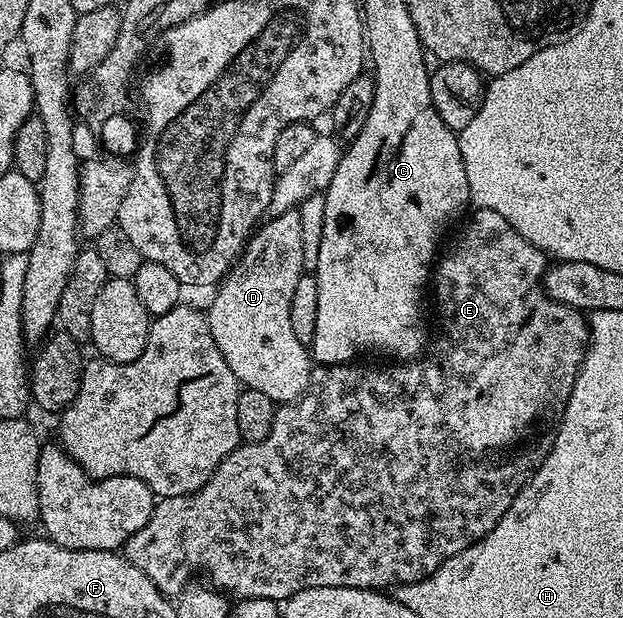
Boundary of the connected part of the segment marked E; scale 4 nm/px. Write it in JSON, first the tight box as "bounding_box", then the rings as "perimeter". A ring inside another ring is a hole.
{"bounding_box":[124,208,590,602],"perimeter":[[[475,208],[474,214],[470,217],[470,222],[462,229],[462,234],[454,241],[454,246],[443,252],[437,258],[436,264],[432,269],[432,289],[434,285],[434,301],[438,304],[438,317],[442,320],[442,334],[438,337],[438,346],[434,349],[434,354],[423,356],[421,359],[407,361],[405,363],[386,363],[390,365],[358,365],[359,363],[347,363],[345,365],[318,365],[310,370],[310,382],[305,393],[298,398],[297,401],[282,403],[274,410],[274,418],[272,419],[272,427],[267,437],[260,439],[258,442],[249,442],[239,444],[237,449],[233,449],[227,457],[220,463],[220,467],[213,473],[204,483],[204,487],[200,487],[195,493],[188,495],[176,495],[175,497],[163,497],[157,502],[152,511],[152,515],[148,519],[148,523],[144,523],[144,527],[140,527],[140,531],[136,531],[125,543],[124,556],[127,561],[131,561],[140,571],[144,571],[144,575],[148,575],[148,579],[152,579],[152,583],[156,583],[156,587],[161,593],[165,593],[167,597],[174,599],[183,589],[187,588],[190,576],[197,569],[203,569],[210,576],[209,584],[213,588],[221,591],[223,594],[231,595],[235,593],[235,598],[245,599],[248,597],[263,597],[269,601],[285,602],[287,597],[296,595],[305,589],[312,587],[352,587],[353,589],[377,589],[379,591],[389,590],[391,587],[399,585],[411,585],[417,581],[424,580],[428,575],[436,572],[446,560],[452,555],[456,555],[460,551],[464,551],[470,545],[475,545],[481,541],[483,537],[488,535],[488,531],[492,531],[492,527],[496,527],[498,520],[504,515],[504,511],[508,511],[508,507],[512,507],[512,503],[516,499],[516,495],[520,492],[526,482],[530,480],[533,473],[542,465],[542,460],[548,455],[551,440],[558,428],[558,422],[566,413],[566,404],[572,395],[572,387],[578,378],[578,372],[582,369],[582,361],[586,358],[586,346],[590,339],[590,327],[587,318],[584,316],[583,310],[573,309],[564,303],[558,303],[556,299],[552,299],[547,295],[546,290],[542,287],[542,277],[548,268],[547,254],[538,249],[531,241],[524,239],[524,235],[520,235],[508,223],[508,219],[504,219],[504,215],[499,215],[497,211],[491,209]]]}

